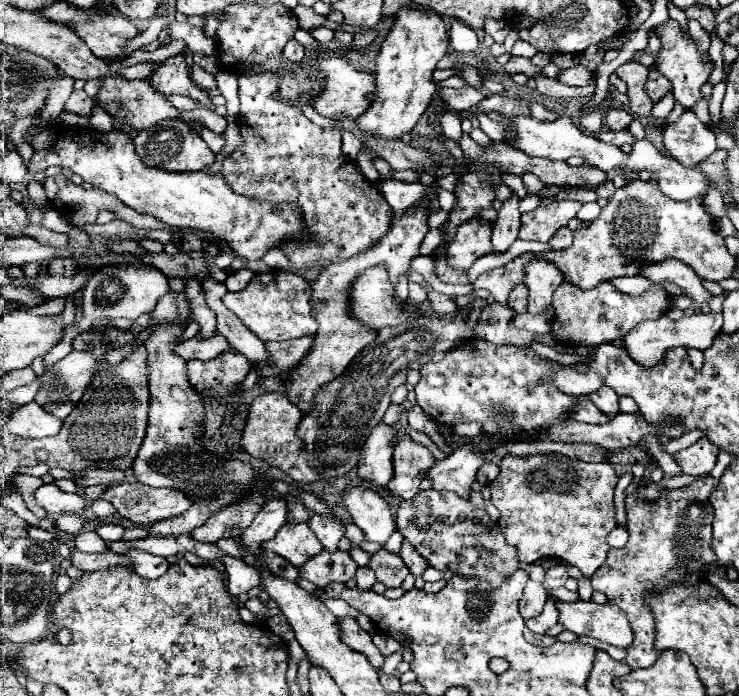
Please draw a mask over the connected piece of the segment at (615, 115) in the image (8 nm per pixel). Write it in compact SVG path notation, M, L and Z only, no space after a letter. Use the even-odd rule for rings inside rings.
M621 108L609 110L609 112L607 112L607 118L605 118L609 130L625 130L625 128L627 128L627 122L631 122L631 120L633 120L633 116L627 114L627 112L621 110Z

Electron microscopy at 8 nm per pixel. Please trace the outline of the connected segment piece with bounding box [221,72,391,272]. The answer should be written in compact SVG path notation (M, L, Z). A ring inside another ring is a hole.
M259 72L259 74L247 74L247 76L241 74L237 78L239 78L239 100L241 100L239 130L241 130L243 144L233 154L225 156L221 166L221 176L235 194L247 196L253 200L265 200L271 204L283 204L283 202L299 204L305 232L311 238L289 240L279 246L283 254L289 258L291 266L299 272L305 272L305 270L319 272L321 270L319 262L337 262L357 252L363 252L371 244L375 244L389 228L391 208L381 196L381 192L369 180L365 180L365 176L361 176L355 162L343 156L340 130L321 128L305 117L298 108L291 104L279 104L279 100L275 98L275 92L279 90L279 78L273 76L271 72Z

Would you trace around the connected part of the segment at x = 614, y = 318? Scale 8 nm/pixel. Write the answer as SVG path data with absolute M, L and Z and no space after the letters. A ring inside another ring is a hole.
M563 280L553 294L553 308L555 320L551 324L551 334L557 342L571 346L599 346L627 336L641 320L657 320L659 316L665 316L671 308L671 296L659 284L653 284L639 296L629 296L619 292L611 282L601 282L591 290L583 290L569 280Z

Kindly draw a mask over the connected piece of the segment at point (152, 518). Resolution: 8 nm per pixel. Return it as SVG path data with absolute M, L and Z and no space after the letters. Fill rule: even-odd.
M123 482L119 486L111 486L103 498L109 500L121 516L141 526L183 514L193 504L193 500L181 490L151 488L141 482Z

